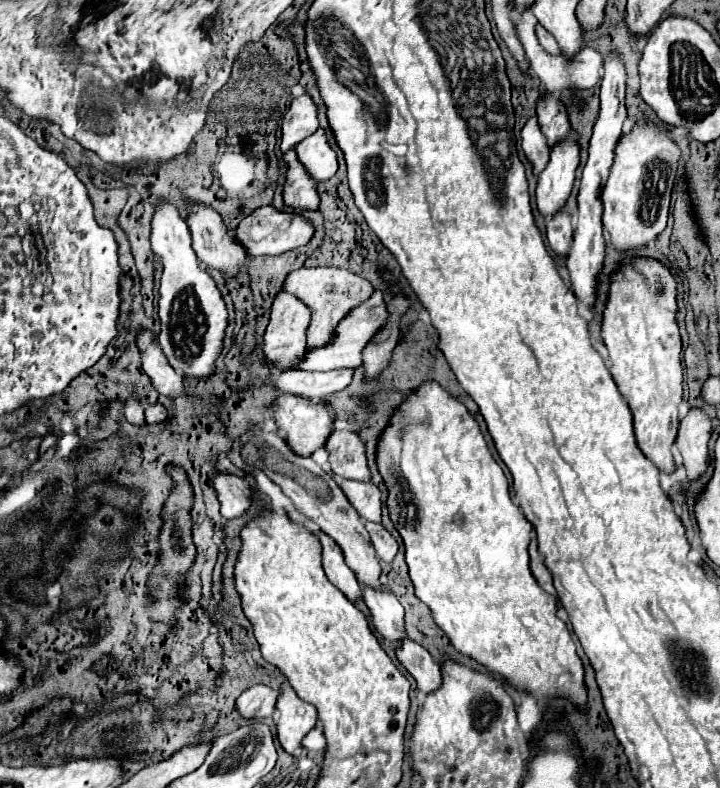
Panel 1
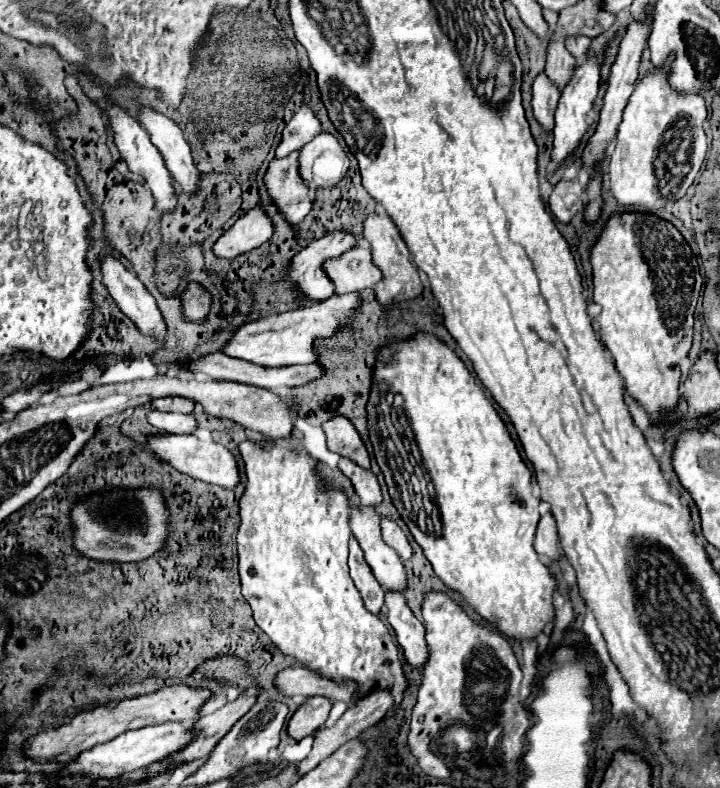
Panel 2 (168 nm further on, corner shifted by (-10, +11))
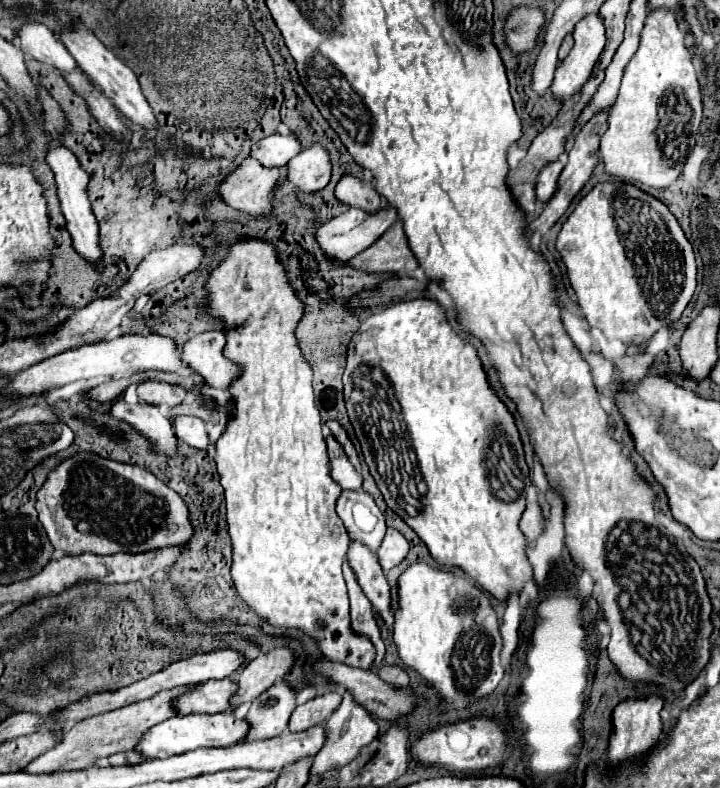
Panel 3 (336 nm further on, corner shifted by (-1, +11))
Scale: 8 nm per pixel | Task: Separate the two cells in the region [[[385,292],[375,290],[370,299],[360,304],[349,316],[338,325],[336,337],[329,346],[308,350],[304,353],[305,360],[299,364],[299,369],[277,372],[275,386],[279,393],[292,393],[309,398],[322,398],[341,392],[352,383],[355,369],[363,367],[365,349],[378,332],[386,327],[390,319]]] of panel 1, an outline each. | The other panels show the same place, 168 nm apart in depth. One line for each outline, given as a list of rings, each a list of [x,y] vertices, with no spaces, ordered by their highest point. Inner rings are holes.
[[[375,290],[370,299],[354,308],[353,311],[350,311],[349,316],[342,320],[342,323],[338,325],[336,337],[329,346],[308,350],[304,353],[305,360],[299,364],[299,370],[324,372],[338,368],[363,367],[365,349],[369,347],[370,341],[378,335],[378,332],[386,327],[390,319],[387,301],[385,292]]]
[[[338,368],[329,371],[287,370],[277,372],[275,386],[279,393],[292,393],[309,398],[322,398],[341,392],[352,383],[355,368]]]

